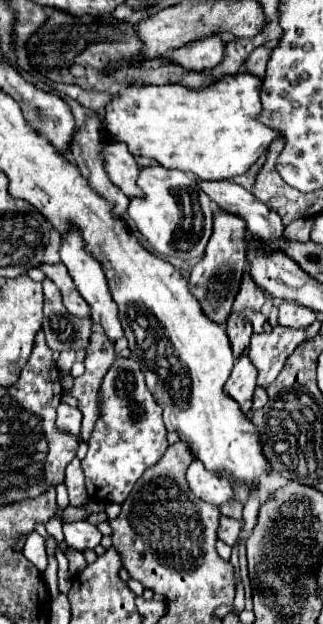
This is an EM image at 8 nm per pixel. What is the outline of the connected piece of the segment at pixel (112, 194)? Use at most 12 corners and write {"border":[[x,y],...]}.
{"border":[[91,115],[69,143],[81,175],[115,203],[129,207],[127,195],[109,181],[101,159],[101,121]]}

